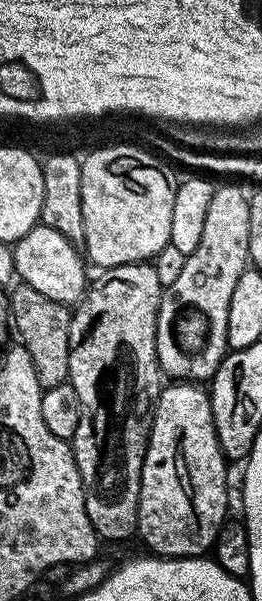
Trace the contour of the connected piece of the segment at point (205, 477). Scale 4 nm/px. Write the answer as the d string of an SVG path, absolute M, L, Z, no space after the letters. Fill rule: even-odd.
M169 382L162 387L153 406L149 445L143 458L136 535L150 553L158 556L205 556L214 547L229 508L229 468L219 446L209 393L197 382Z

